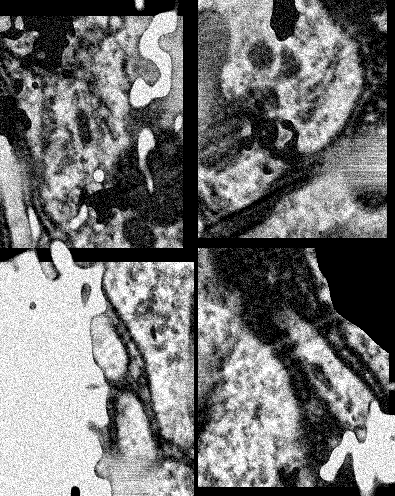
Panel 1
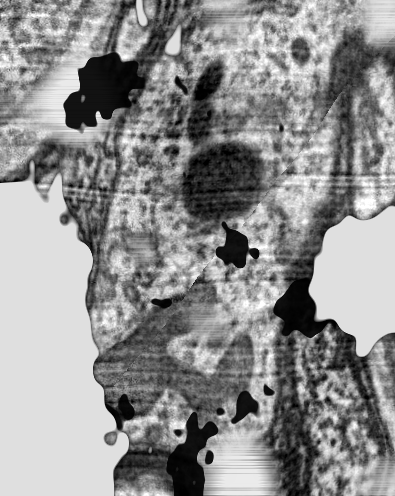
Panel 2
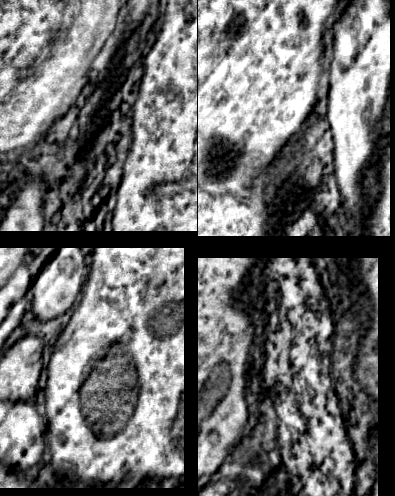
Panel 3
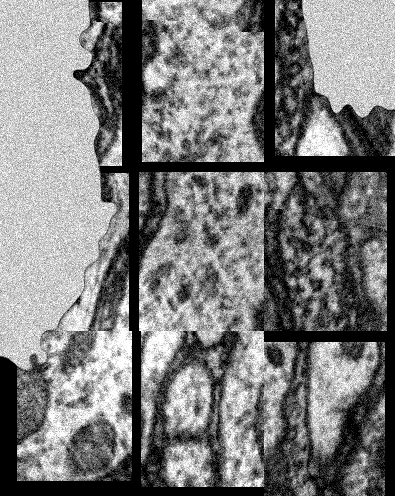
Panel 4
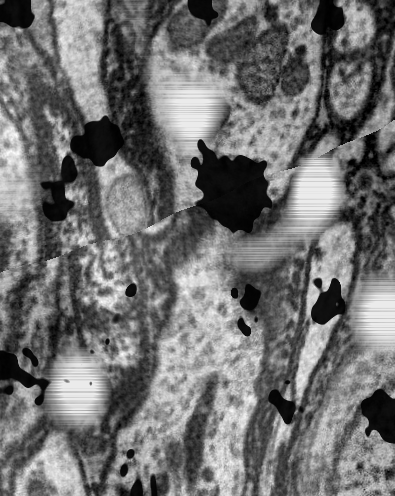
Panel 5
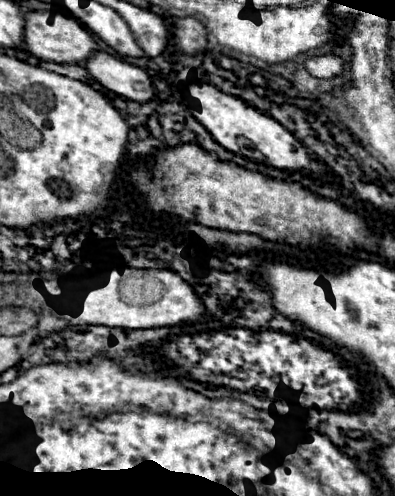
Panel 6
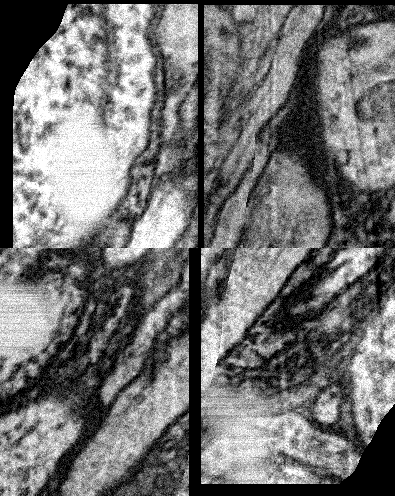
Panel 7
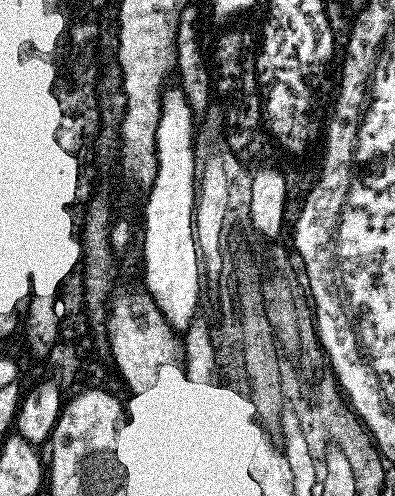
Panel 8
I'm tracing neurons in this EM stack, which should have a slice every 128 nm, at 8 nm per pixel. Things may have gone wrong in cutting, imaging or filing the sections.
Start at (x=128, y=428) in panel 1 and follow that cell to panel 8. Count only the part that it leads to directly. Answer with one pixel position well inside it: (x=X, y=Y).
(x=18, y=476)

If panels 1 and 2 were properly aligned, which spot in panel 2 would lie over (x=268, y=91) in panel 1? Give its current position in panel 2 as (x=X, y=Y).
(x=200, y=371)

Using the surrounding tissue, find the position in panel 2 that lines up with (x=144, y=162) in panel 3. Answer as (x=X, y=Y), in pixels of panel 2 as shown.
(x=131, y=193)

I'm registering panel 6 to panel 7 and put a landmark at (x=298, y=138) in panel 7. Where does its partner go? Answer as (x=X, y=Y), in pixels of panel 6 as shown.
(x=75, y=192)

